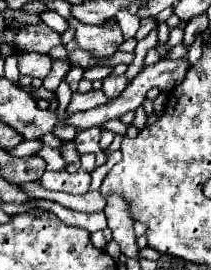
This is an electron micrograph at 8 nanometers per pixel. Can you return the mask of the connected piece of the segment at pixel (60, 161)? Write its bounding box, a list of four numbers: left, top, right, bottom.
[39,145,67,170]

